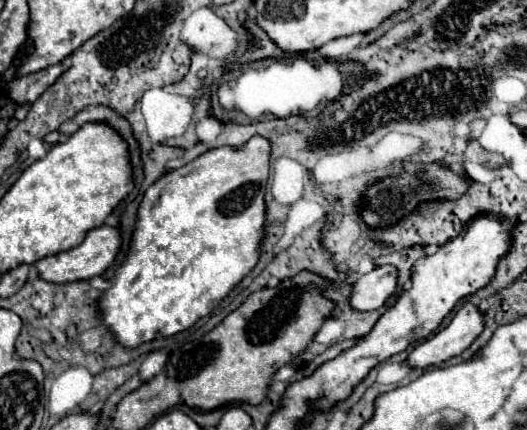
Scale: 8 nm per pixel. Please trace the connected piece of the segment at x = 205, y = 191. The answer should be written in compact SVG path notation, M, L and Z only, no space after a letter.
M253 136L249 138L241 148L233 148L233 146L219 146L213 150L207 150L205 154L197 156L193 162L167 172L165 176L161 176L155 184L151 184L145 192L145 198L139 206L139 218L137 218L137 226L133 232L133 240L131 240L131 250L123 262L123 266L115 272L113 276L113 286L109 290L103 292L101 296L101 312L103 312L103 322L113 330L113 334L117 336L117 340L127 346L127 348L135 348L147 340L159 338L159 336L173 336L177 332L187 330L191 324L195 324L199 318L211 314L211 310L223 300L227 298L227 294L257 266L259 258L261 258L261 234L265 234L265 188L267 188L267 178L269 178L269 160L271 160L271 140L263 138L263 136Z

